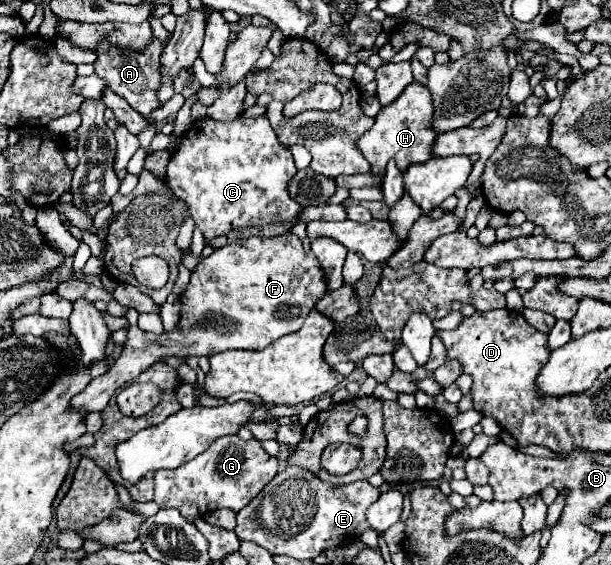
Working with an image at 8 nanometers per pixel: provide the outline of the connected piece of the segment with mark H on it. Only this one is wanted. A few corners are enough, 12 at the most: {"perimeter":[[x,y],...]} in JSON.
{"perimeter":[[413,82],[383,106],[357,146],[381,174],[427,162],[433,100]]}

